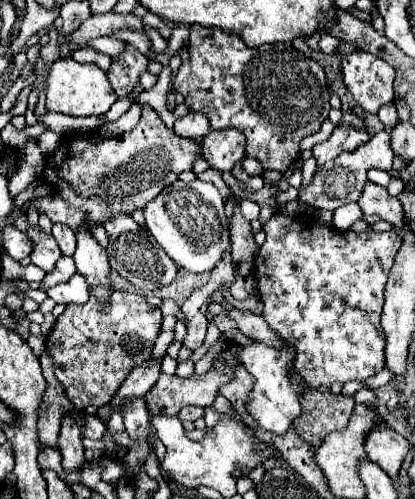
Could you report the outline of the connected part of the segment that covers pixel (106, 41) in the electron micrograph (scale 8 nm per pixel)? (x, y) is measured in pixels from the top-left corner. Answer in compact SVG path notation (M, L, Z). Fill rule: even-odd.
M100 37L100 39L92 39L90 47L108 55L108 57L116 57L116 55L122 55L126 51L128 43L122 39L116 39L116 37Z

